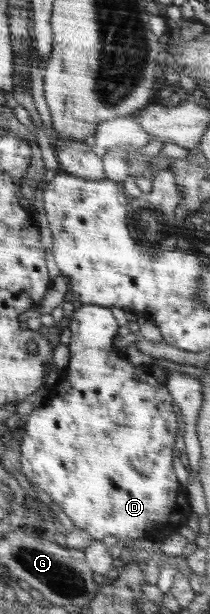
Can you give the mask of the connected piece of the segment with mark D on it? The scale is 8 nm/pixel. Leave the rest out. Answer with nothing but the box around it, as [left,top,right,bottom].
[21,305,192,541]

